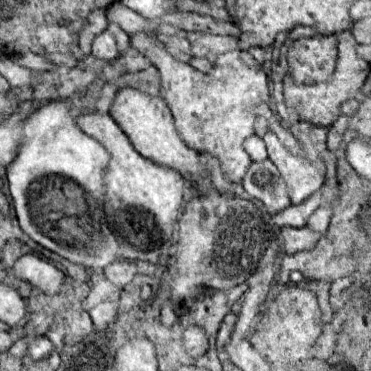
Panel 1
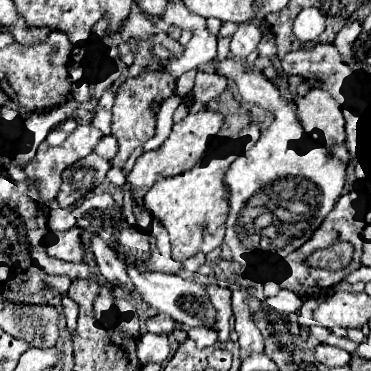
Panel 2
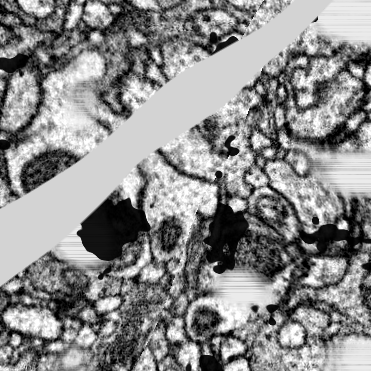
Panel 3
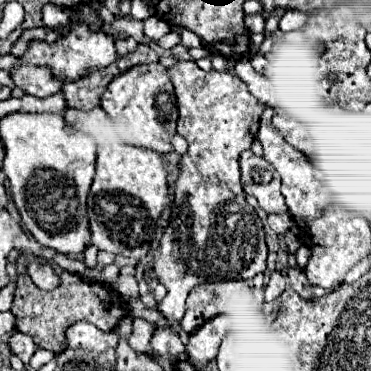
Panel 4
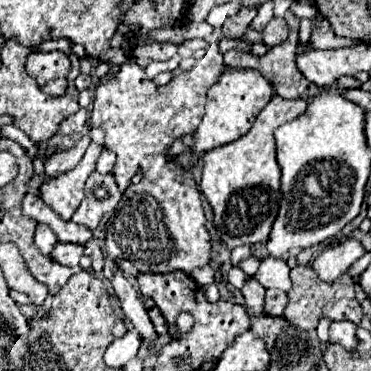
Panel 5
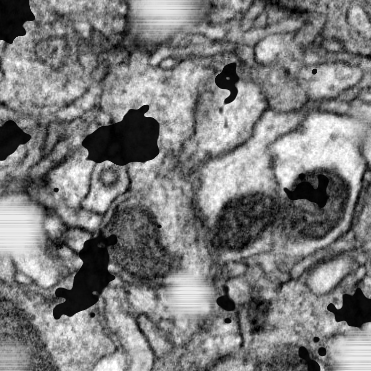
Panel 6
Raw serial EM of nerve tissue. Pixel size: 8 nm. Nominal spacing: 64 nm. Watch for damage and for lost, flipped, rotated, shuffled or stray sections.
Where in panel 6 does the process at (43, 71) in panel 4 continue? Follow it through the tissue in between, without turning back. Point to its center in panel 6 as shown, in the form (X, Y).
(324, 81)

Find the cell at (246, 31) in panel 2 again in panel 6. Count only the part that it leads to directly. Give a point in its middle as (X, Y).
(282, 47)

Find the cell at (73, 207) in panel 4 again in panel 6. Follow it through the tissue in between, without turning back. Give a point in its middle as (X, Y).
(324, 154)

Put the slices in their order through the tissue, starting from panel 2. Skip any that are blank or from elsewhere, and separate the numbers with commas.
2, 3, 1, 5, 6, 4

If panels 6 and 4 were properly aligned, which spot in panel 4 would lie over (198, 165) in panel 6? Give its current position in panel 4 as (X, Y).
(172, 165)

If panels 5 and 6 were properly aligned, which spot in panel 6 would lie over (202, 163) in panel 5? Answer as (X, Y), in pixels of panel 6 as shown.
(194, 178)

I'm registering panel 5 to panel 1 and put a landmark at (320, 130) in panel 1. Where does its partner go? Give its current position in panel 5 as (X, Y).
(42, 145)

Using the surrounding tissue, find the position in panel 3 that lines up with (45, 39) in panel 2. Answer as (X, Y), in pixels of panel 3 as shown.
(311, 69)

